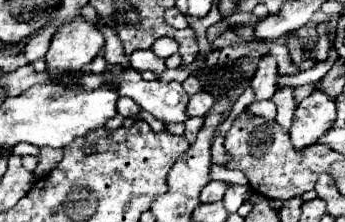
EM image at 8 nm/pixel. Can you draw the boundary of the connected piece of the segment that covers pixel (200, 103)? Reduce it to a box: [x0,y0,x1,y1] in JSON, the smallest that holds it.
[187,91,215,117]

